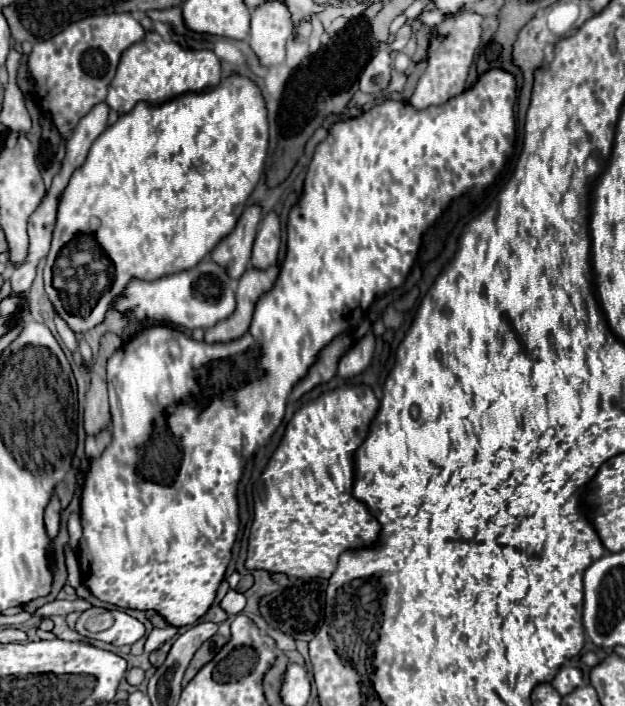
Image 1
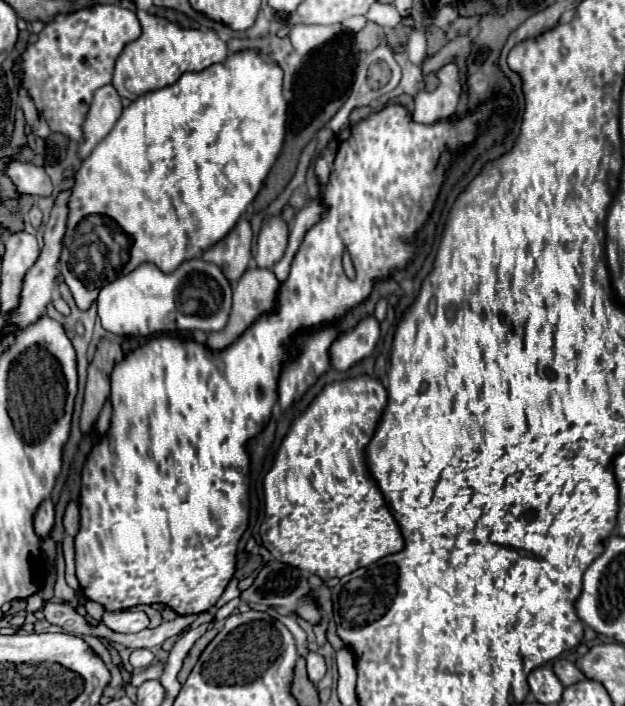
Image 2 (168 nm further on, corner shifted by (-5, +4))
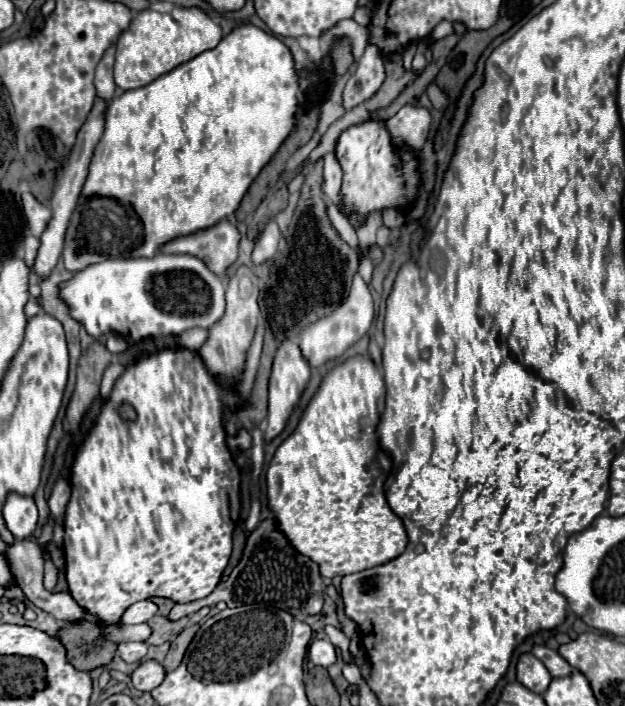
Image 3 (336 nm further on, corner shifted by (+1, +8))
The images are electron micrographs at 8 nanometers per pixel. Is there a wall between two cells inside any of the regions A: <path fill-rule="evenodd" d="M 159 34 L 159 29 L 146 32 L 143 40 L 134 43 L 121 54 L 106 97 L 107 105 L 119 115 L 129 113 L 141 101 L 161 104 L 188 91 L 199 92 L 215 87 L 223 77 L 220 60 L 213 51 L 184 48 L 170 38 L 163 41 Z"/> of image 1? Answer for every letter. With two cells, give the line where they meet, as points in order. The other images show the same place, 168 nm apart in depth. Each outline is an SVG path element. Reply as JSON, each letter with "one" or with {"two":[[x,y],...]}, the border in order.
{"A":"one"}

